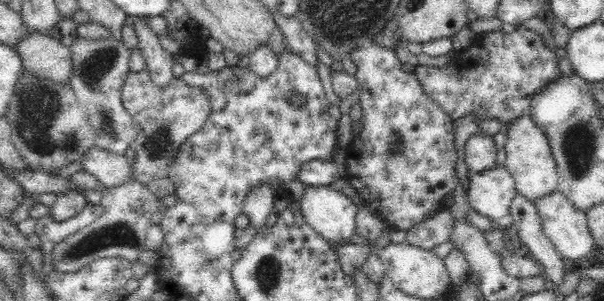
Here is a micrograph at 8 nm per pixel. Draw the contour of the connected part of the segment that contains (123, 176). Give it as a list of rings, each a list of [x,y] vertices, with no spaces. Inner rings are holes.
[[[92,147],[82,157],[83,169],[92,174],[105,189],[120,187],[132,177],[132,168],[123,155]]]

